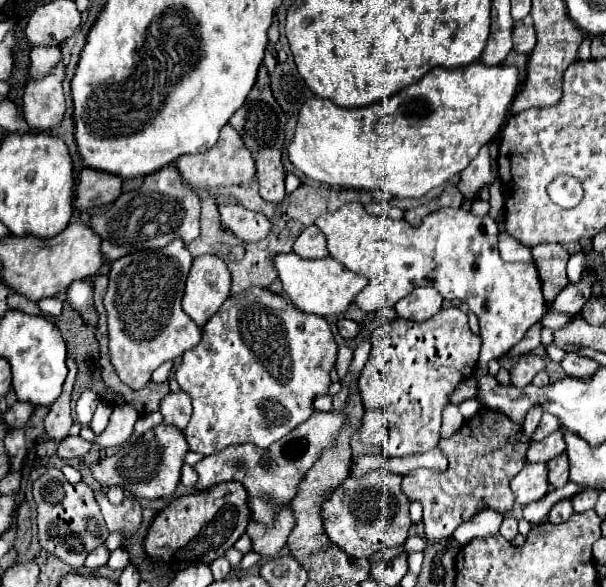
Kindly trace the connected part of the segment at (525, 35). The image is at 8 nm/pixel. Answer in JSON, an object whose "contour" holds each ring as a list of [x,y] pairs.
{"contour":[[[525,17],[525,19],[517,21],[515,27],[513,27],[513,49],[517,53],[529,55],[535,45],[537,45],[537,37],[535,37],[533,19],[531,17]]]}

